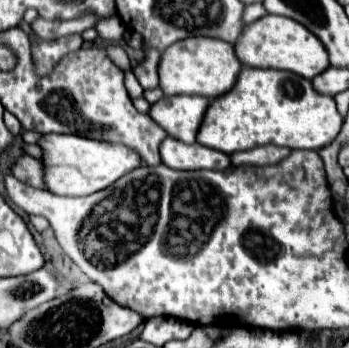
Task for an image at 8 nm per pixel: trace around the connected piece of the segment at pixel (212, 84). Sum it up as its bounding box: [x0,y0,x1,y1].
[158,37,242,99]

